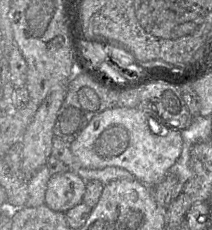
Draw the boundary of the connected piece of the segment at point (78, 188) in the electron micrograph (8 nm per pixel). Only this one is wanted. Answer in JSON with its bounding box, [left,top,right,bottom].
[45,171,86,213]

